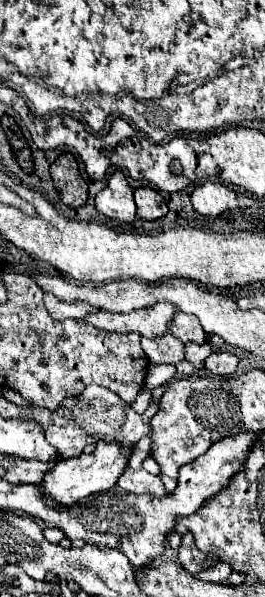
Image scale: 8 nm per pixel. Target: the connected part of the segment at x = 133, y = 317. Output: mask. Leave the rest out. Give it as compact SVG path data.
M158 302L150 308L132 310L128 314L98 310L90 316L86 316L86 322L90 322L92 326L96 326L98 330L104 330L104 332L118 332L118 334L138 332L144 338L156 338L156 336L164 336L168 332L168 324L170 324L174 312L178 312L178 308L174 308L174 304Z

